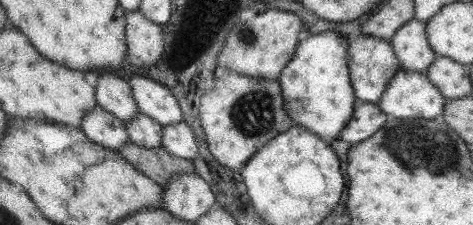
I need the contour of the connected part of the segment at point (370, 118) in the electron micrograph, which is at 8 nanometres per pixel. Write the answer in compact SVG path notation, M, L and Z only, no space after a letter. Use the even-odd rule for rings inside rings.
M358 101L354 106L352 117L339 133L340 139L348 143L364 141L382 127L386 117L387 115L376 104Z

